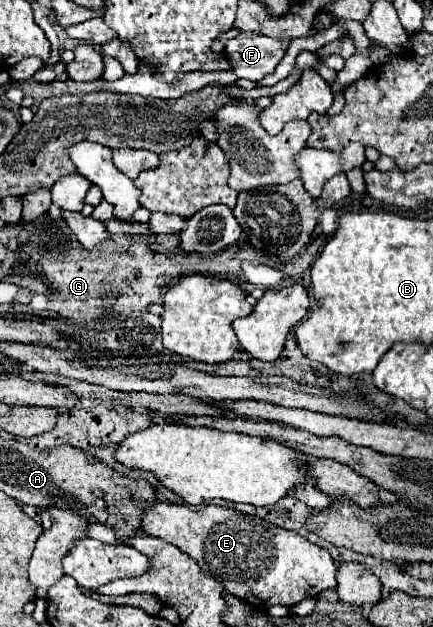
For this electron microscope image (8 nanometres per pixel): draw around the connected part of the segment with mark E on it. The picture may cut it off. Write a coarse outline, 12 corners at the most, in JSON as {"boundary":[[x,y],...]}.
{"boundary":[[155,499],[141,531],[229,595],[293,607],[335,587],[329,551],[237,509]]}

